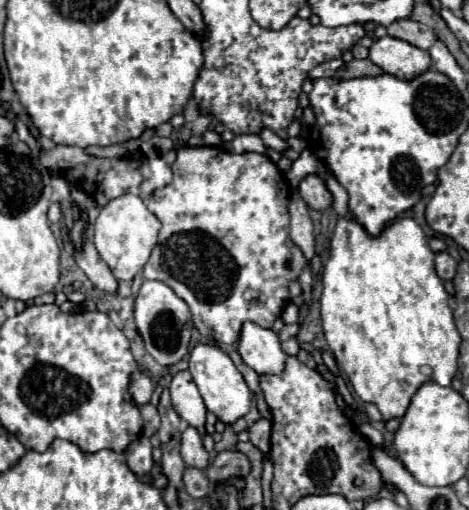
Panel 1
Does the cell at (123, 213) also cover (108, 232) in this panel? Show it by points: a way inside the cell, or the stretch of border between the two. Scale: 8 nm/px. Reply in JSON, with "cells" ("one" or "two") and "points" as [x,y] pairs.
{"cells":"one","points":[[119,224]]}

